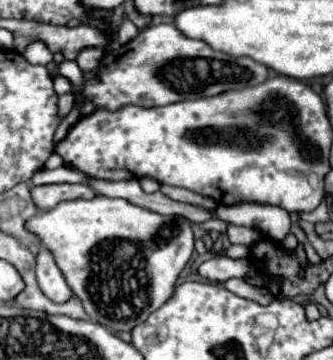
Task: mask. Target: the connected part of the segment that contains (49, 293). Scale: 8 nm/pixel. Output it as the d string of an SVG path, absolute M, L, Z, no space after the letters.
M45 250L37 254L37 282L41 292L57 304L63 304L75 296L67 286L61 270L57 268L53 256L49 256L49 252Z

